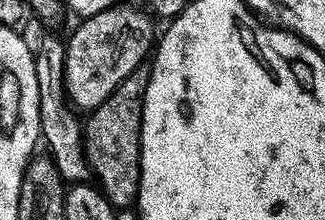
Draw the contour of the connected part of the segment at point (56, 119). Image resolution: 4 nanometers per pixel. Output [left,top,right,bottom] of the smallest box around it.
[20,18,91,184]

